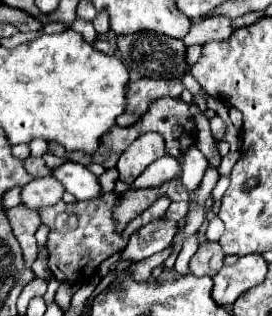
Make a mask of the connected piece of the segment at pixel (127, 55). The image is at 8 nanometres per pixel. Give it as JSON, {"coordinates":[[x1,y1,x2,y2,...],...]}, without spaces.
{"coordinates":[[143,32,143,34,119,36,117,46,121,52,121,60,127,64,127,68,141,74,143,78,179,78,181,80,189,72,189,64,185,60,187,48,183,40,169,38,163,34]]}

